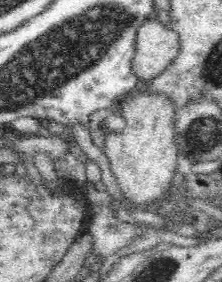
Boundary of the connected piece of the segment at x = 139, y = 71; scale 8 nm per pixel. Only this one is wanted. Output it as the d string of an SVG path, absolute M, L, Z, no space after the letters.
M147 18L136 34L132 73L142 81L150 81L173 64L179 54L179 35L159 21Z

